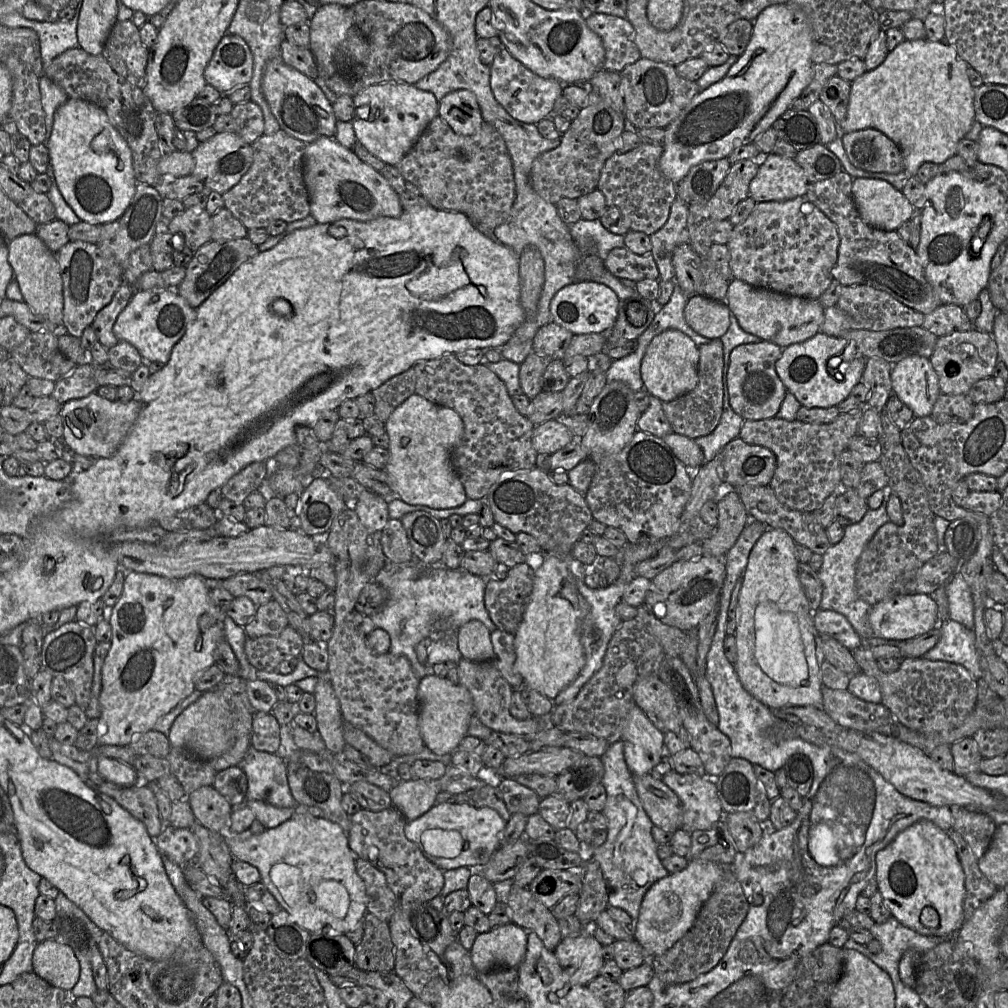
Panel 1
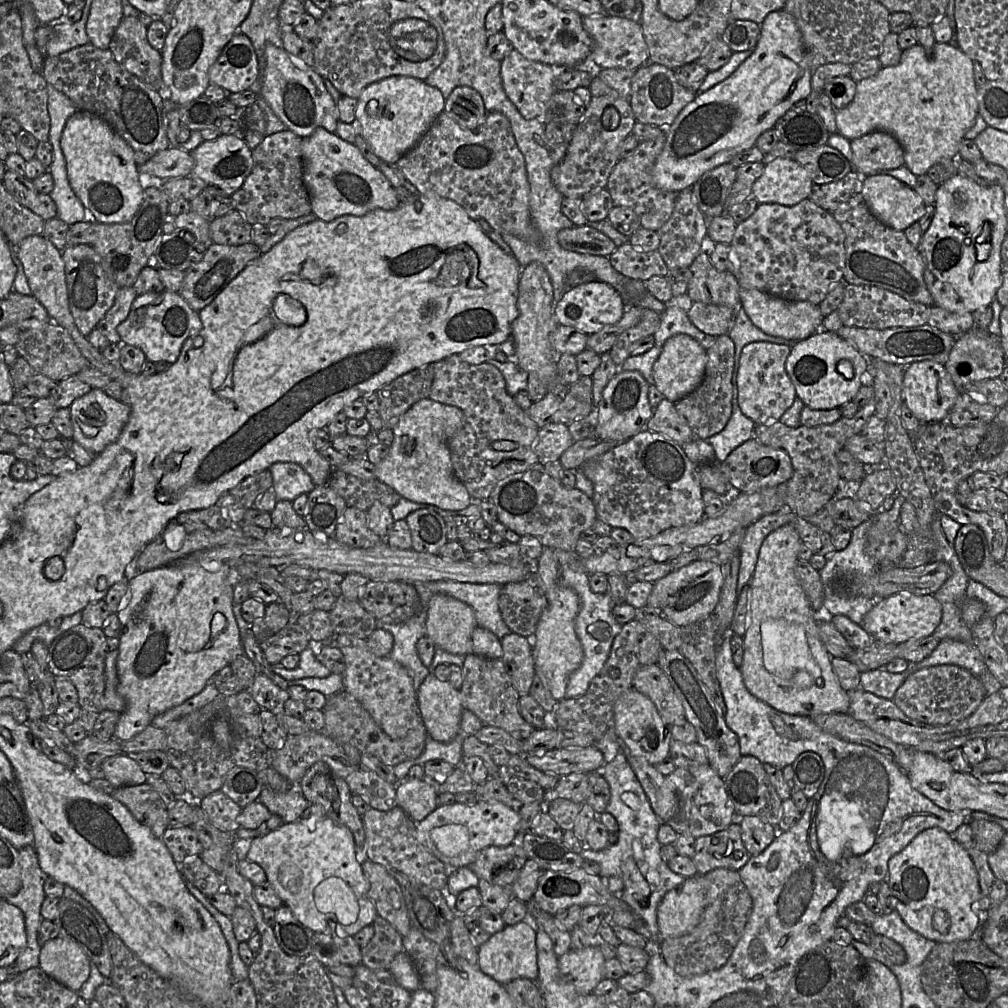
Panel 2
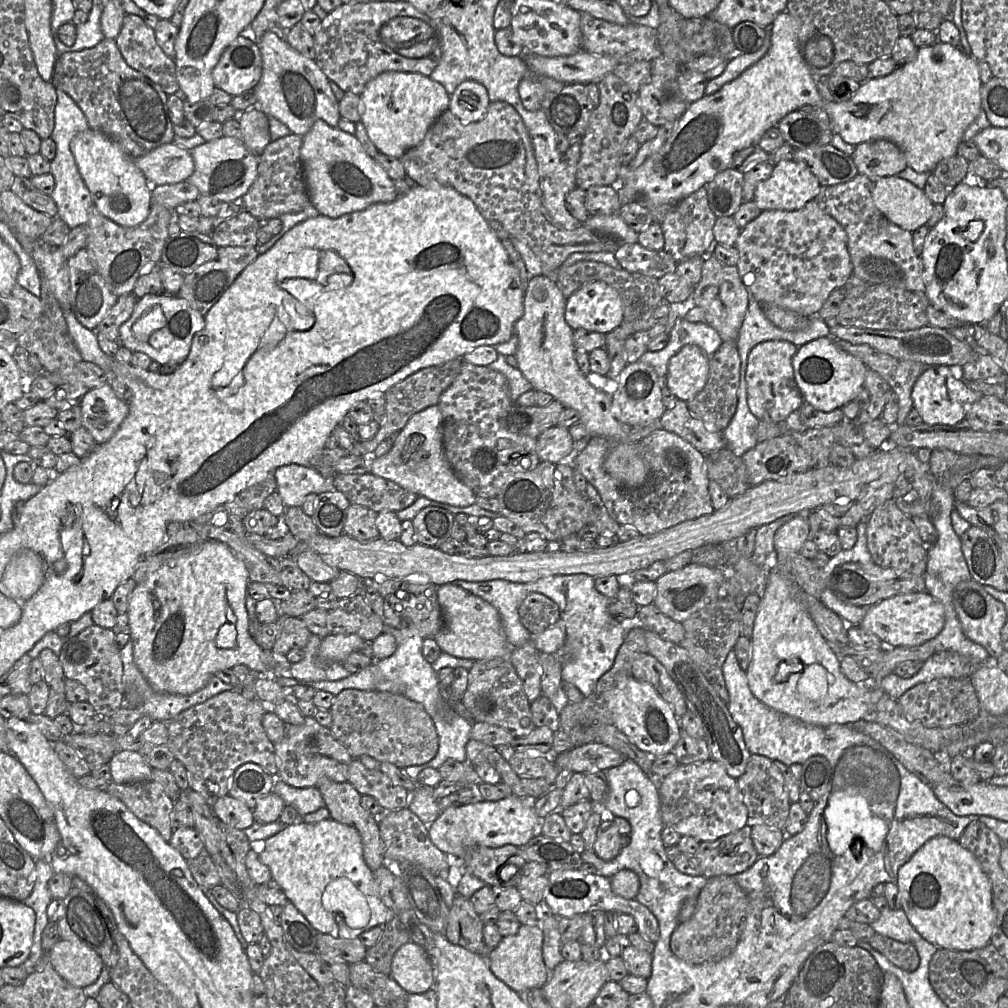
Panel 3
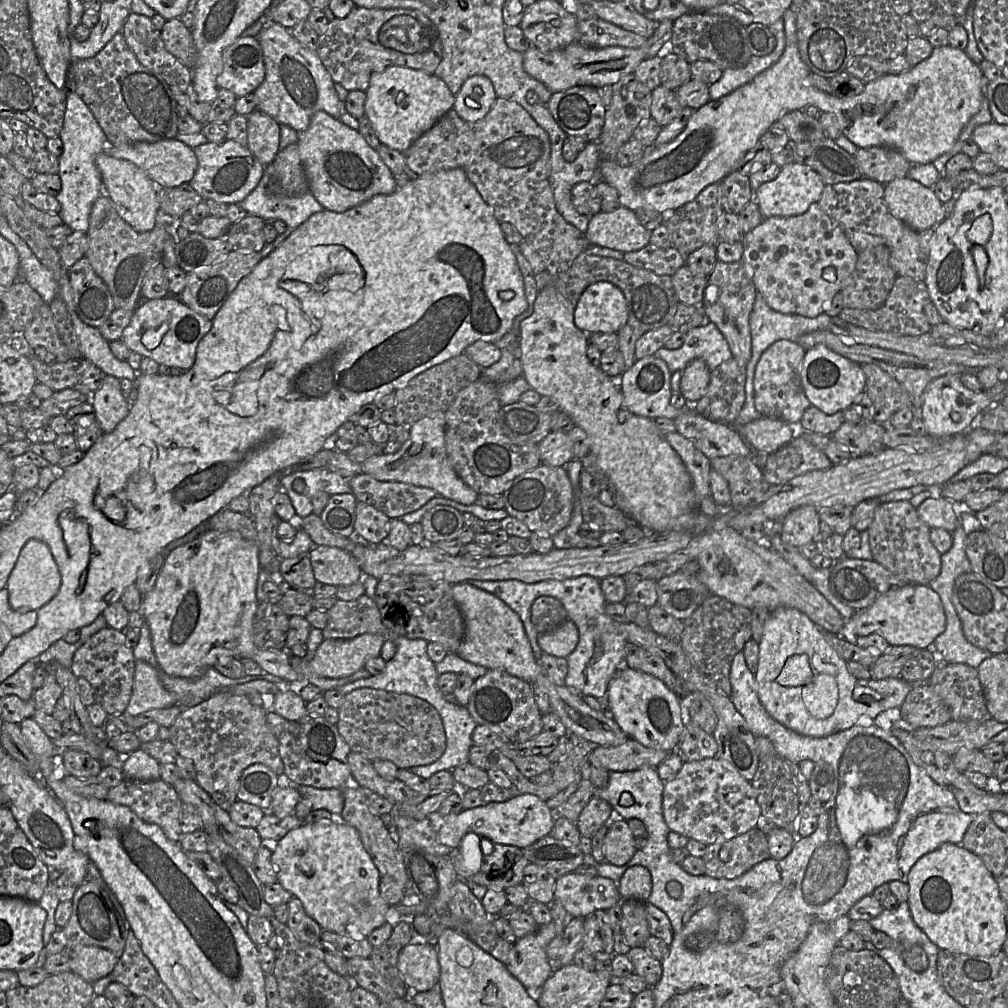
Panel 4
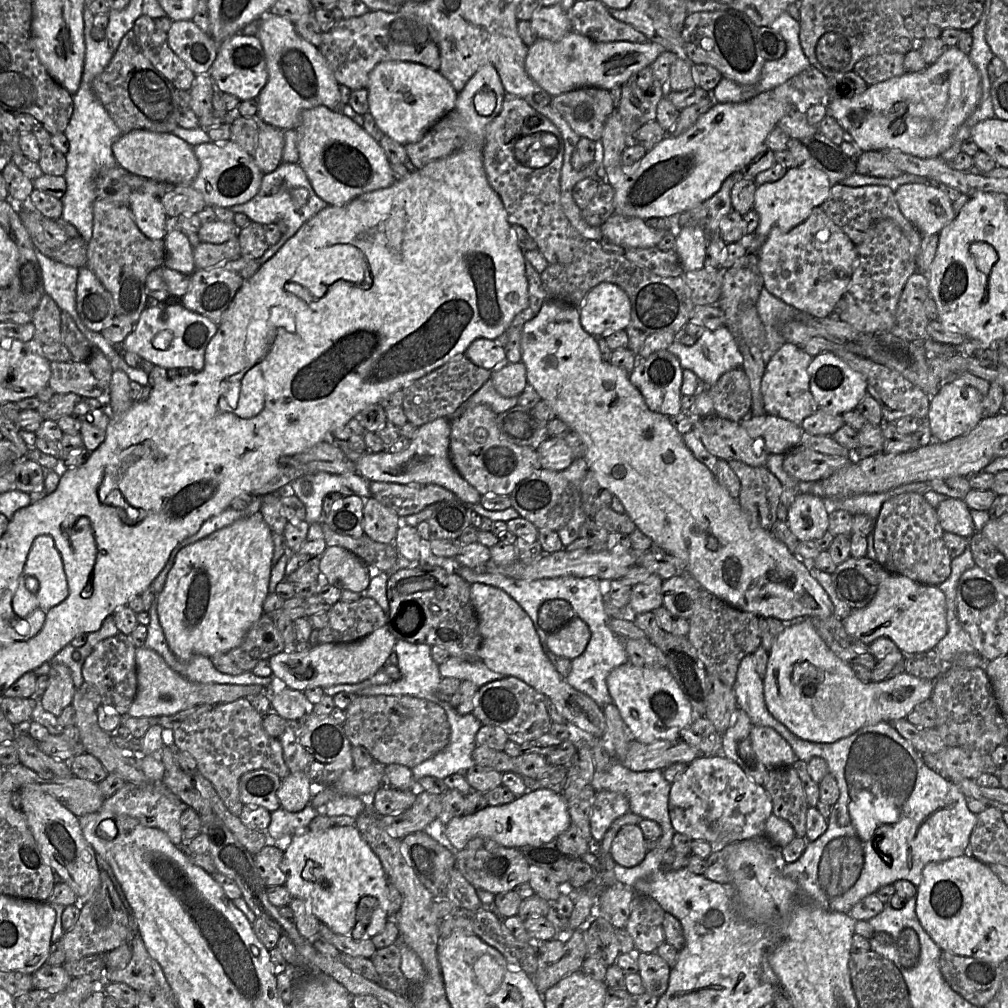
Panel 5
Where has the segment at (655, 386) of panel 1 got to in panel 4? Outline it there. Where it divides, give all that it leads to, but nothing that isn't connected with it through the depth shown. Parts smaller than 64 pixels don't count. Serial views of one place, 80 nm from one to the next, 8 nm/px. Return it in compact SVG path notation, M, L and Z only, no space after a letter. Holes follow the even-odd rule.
M701 359L691 361L680 373L681 394L689 403L696 403L707 392L710 370Z

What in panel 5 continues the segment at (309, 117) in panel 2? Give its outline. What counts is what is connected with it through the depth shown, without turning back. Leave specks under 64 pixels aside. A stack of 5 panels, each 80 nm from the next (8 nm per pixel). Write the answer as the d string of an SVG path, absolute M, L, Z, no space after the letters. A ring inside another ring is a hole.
M267 13L256 34L260 40L267 65L268 80L256 100L256 117L260 122L285 131L297 129L301 113L319 105L342 111L339 84L318 47L298 35L295 23L286 17Z

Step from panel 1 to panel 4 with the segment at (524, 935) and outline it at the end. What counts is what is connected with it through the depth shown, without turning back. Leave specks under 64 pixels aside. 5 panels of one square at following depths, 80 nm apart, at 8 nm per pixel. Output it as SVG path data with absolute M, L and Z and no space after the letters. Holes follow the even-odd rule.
M553 922L541 925L531 934L518 938L509 956L507 970L528 990L530 996L539 1002L541 988L554 969L546 948L558 936Z

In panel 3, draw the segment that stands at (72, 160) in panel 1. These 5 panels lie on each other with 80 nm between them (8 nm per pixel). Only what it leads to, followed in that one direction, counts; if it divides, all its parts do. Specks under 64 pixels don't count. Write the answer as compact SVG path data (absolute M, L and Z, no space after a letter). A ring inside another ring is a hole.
M92 128L75 135L70 142L70 149L79 173L91 193L93 207L121 226L137 226L147 218L152 205L153 187L135 165L133 157L109 137Z

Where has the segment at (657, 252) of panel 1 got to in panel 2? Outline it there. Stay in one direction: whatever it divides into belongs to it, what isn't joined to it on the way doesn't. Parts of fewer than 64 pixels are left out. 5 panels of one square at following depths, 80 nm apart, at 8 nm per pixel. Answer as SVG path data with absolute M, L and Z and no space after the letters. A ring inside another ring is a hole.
M690 189L677 193L675 207L670 218L657 232L660 237L657 251L670 272L688 268L702 252L702 242L708 235L708 218L698 208Z

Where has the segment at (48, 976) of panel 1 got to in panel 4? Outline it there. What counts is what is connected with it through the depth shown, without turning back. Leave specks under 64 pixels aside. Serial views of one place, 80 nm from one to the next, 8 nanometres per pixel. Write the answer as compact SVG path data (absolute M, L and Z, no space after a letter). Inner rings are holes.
M81 946L70 953L70 969L84 980L94 983L108 976L116 966L119 957L107 949Z

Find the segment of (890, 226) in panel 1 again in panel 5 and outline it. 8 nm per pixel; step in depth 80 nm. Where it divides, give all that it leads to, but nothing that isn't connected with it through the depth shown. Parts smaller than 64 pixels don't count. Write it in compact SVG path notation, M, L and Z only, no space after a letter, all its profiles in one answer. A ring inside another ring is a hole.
M910 183L900 186L895 191L895 199L901 213L922 234L939 234L957 216L953 209L953 201L933 184Z

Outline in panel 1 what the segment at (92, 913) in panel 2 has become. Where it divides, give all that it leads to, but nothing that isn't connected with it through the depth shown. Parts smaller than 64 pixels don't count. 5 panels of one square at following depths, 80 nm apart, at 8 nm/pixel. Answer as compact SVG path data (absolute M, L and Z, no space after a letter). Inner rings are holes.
M59 893L55 899L58 927L56 940L70 946L80 964L79 980L69 992L72 997L92 997L97 990L108 991L107 966L98 947L99 939L104 932L66 895Z

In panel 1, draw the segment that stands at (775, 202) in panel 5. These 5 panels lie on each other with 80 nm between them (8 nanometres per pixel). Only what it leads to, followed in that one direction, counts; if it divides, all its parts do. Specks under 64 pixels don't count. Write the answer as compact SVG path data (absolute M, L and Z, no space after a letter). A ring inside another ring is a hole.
M769 153L759 161L758 172L749 185L749 196L756 203L785 201L806 194L809 182L794 159Z

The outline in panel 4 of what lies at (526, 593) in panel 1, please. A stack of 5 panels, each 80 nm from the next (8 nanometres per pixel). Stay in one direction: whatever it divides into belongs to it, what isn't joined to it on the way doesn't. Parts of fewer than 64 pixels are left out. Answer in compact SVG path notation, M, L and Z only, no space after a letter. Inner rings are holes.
M538 597L531 606L531 621L539 634L556 628L566 620L565 607L554 597Z

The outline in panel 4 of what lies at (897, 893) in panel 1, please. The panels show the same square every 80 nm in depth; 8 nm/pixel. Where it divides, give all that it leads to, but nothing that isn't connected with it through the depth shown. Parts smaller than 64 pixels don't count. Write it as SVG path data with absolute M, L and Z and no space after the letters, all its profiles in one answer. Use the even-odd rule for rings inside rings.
M944 843L916 861L906 883L913 921L938 948L972 956L990 956L1002 950L1007 935L1005 904L1000 897L997 879L977 855L961 844Z

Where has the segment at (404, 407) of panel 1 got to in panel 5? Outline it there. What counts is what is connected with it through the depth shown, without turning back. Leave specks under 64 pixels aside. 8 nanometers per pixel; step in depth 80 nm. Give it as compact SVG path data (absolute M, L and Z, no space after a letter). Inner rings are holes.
M438 418L418 427L415 437L400 453L367 452L355 463L355 472L368 481L398 484L436 484L453 492L462 503L478 504L481 494L457 471L450 459L450 418Z

